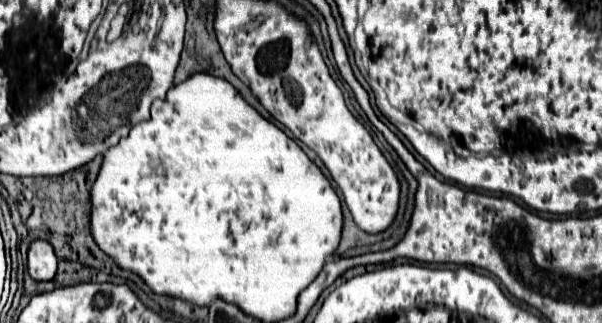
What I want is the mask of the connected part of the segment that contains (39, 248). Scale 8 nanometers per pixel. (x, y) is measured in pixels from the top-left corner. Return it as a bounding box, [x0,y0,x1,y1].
[27,241,57,281]

